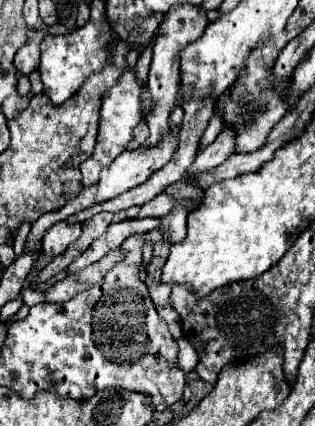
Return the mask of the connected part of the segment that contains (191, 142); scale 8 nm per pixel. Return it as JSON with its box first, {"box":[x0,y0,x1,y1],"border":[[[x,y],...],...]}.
{"box":[65,95,215,223],"border":[[[185,95],[183,97],[183,103],[181,103],[185,115],[183,115],[183,125],[181,125],[181,141],[179,141],[179,149],[177,153],[173,155],[173,161],[169,161],[169,165],[165,165],[165,169],[159,169],[157,173],[153,173],[153,177],[149,177],[149,181],[145,181],[145,185],[137,185],[137,189],[129,189],[109,201],[103,201],[103,203],[95,203],[93,207],[89,209],[83,209],[81,213],[75,213],[73,217],[67,217],[65,221],[71,221],[71,223],[83,223],[87,219],[91,219],[93,215],[101,213],[101,211],[109,211],[109,213],[119,213],[119,211],[125,211],[133,205],[145,205],[147,201],[151,201],[153,197],[157,197],[161,191],[165,191],[167,185],[173,185],[177,183],[185,171],[191,167],[195,155],[197,155],[197,147],[199,147],[199,139],[209,123],[209,119],[213,117],[213,111],[215,111],[215,99],[209,95],[209,97],[193,97],[193,95]]]}

